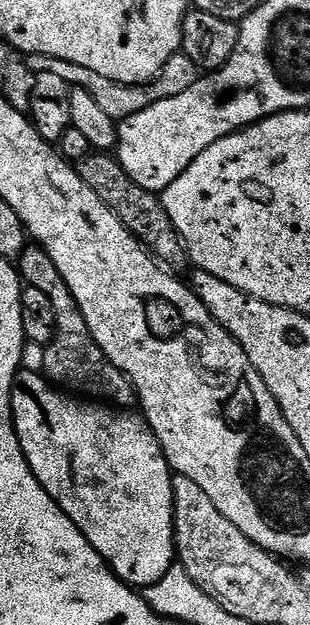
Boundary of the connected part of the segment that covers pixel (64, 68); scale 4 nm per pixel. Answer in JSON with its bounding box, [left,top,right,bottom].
[27,53,202,121]

